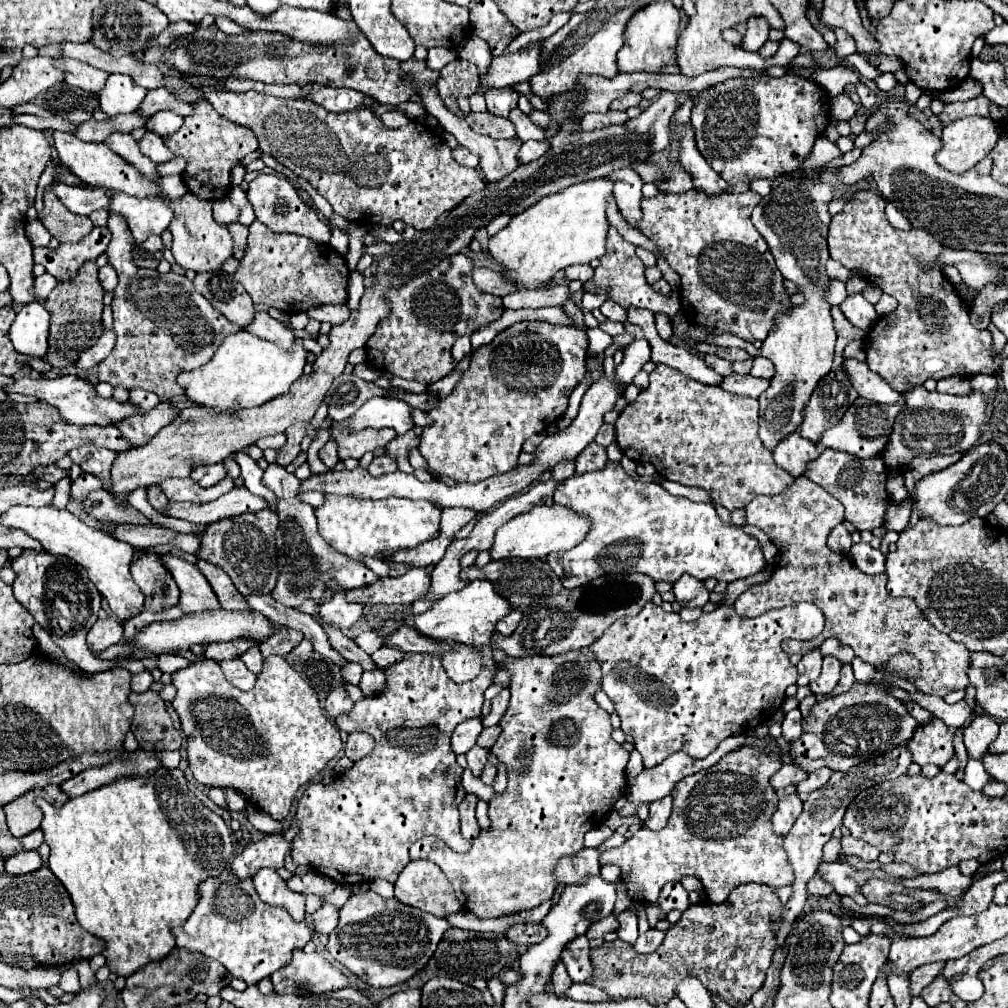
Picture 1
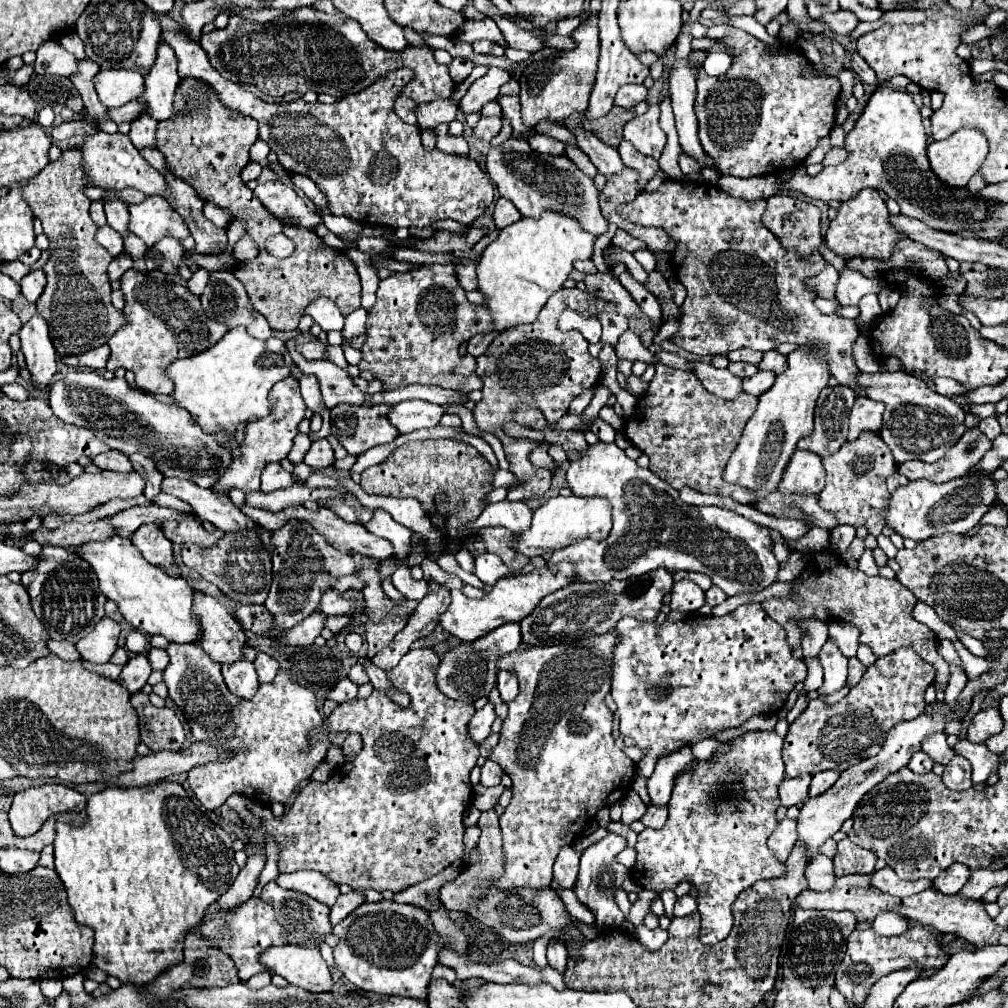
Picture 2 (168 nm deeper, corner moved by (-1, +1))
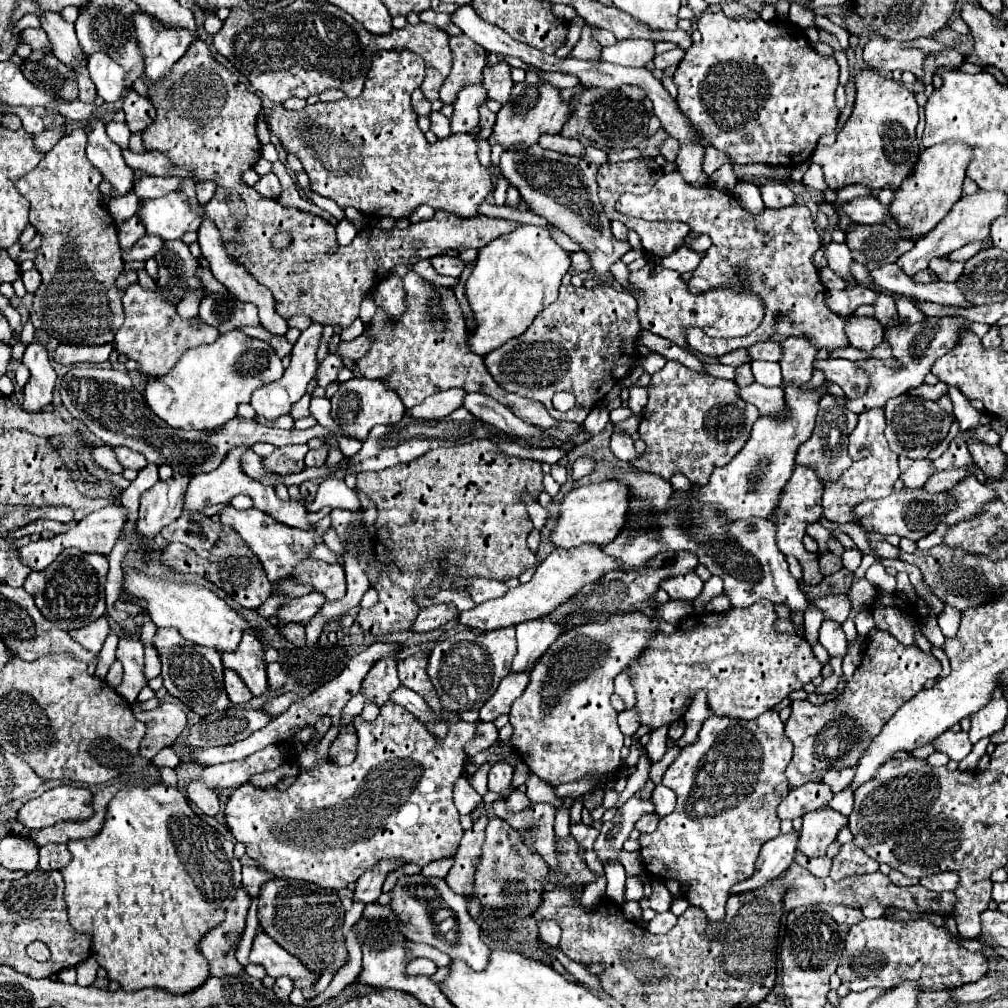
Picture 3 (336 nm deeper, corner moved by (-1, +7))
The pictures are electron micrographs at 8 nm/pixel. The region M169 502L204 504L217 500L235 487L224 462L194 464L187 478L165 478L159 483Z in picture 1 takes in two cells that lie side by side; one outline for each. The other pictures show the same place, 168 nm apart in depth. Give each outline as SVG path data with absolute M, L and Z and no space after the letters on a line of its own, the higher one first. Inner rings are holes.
M224 462L214 464L194 464L190 471L190 477L197 482L202 488L211 488L223 480L227 475L227 469Z
M225 476L215 486L211 488L202 488L197 482L194 482L191 477L187 478L165 478L159 483L161 491L166 495L169 502L181 503L191 502L194 504L204 504L217 500L223 494L230 492L235 487L230 476Z

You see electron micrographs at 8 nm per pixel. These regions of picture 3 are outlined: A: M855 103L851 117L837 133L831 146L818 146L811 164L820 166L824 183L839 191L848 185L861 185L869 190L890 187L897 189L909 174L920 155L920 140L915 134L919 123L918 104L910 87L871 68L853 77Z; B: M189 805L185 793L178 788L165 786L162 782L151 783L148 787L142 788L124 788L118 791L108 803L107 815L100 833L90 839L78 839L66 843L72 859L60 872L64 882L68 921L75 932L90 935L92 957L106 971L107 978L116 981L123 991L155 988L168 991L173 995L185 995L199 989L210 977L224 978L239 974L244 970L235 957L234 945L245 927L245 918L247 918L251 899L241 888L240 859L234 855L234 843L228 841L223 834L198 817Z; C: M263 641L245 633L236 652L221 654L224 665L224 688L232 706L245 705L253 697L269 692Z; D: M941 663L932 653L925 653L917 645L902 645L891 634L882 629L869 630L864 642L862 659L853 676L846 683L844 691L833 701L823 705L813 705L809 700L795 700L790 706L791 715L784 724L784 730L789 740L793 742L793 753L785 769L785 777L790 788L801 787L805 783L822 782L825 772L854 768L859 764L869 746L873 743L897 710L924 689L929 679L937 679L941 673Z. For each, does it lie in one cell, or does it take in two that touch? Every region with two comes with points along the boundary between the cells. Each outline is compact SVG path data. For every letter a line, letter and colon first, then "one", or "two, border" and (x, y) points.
A: one
B: two, border (240, 887), (228, 905), (224, 919), (199, 941), (200, 953), (209, 963), (212, 976)
C: two, border (224, 669), (230, 668), (243, 681), (253, 696)
D: one

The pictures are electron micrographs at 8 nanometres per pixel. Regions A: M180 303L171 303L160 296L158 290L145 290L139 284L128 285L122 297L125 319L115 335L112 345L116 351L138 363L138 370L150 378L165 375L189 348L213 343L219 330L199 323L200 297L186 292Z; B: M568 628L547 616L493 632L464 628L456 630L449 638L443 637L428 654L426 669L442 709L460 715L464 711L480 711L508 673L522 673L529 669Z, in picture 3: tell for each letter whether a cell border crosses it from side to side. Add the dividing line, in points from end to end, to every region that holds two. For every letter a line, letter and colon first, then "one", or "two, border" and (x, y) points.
A: two, border (176, 303), (175, 311), (182, 318), (197, 316)
B: two, border (515, 627), (516, 648), (510, 665), (511, 672)

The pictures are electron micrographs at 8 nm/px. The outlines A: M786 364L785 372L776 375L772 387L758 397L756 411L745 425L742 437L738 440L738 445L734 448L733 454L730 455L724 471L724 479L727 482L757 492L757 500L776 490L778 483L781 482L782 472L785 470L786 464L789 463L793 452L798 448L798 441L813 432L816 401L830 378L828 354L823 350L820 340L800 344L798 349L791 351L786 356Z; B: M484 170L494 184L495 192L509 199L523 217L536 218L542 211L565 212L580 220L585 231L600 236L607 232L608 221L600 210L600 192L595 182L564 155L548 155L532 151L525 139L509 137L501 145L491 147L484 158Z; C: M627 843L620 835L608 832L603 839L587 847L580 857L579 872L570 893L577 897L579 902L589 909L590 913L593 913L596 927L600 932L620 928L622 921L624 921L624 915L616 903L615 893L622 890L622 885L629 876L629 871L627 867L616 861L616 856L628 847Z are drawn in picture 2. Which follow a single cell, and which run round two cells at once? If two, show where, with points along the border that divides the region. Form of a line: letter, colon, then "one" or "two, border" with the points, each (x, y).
A: one
B: one
C: one

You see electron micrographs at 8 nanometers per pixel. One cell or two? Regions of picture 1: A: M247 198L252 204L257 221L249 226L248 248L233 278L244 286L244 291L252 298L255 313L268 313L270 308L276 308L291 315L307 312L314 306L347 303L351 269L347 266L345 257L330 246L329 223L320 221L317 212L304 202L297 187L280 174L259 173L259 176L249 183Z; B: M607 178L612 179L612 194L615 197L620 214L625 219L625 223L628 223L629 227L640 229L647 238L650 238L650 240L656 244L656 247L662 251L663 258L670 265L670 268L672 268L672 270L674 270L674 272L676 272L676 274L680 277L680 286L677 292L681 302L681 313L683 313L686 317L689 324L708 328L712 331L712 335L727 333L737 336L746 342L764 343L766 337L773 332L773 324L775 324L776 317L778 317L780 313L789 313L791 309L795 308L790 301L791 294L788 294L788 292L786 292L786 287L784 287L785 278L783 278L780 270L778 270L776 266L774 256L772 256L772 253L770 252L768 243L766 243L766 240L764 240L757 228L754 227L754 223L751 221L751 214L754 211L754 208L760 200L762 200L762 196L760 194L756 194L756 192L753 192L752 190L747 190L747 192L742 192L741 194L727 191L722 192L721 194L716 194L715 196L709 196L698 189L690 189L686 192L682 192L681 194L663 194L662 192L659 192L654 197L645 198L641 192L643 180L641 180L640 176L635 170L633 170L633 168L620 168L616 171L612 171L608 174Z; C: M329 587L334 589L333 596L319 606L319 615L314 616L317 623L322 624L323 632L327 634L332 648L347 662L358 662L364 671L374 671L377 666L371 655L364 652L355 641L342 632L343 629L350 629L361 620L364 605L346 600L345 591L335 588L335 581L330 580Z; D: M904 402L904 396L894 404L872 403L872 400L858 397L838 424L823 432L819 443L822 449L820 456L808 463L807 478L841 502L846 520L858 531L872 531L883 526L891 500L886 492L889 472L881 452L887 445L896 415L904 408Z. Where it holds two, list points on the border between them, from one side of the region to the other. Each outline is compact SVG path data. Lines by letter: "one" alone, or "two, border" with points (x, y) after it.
A: two, border (257, 221), (264, 223), (276, 232), (297, 234), (316, 242), (328, 243)
B: two, border (642, 196), (640, 201), (642, 218), (639, 228)
C: two, border (319, 614), (324, 623), (331, 624), (341, 630)
D: two, border (822, 449), (832, 447), (860, 457), (869, 457), (874, 454), (880, 455)

